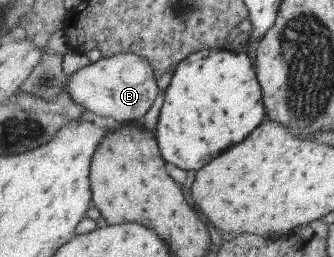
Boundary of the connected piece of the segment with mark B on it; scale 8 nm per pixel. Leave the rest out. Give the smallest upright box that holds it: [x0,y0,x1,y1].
[67,53,159,123]

